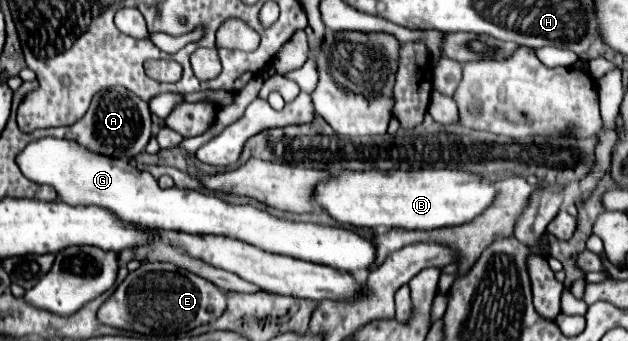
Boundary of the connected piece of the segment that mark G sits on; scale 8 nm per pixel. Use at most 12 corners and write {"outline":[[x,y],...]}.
{"outline":[[42,138],[16,156],[60,200],[122,220],[372,270],[348,228],[276,218]]}

